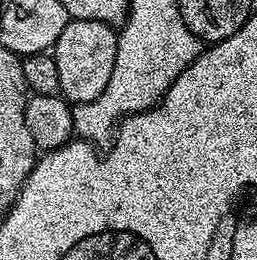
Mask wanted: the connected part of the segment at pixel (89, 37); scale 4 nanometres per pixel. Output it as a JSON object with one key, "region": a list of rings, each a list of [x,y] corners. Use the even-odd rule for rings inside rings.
{"region":[[[69,18],[66,29],[62,29],[62,37],[58,37],[54,48],[60,94],[69,104],[94,101],[98,93],[106,89],[110,73],[114,73],[114,57],[118,53],[117,38],[118,31],[113,24]]]}

